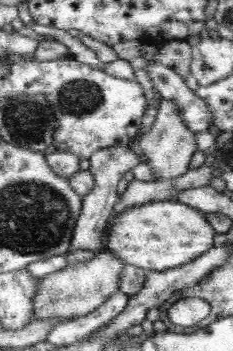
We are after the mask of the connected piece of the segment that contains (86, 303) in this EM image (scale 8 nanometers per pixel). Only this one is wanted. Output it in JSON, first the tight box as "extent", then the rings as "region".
{"extent":[33,247,127,319],"region":[[[103,247],[93,258],[68,264],[63,270],[43,277],[39,294],[33,300],[35,319],[88,315],[121,290],[121,274],[125,266],[127,263],[115,251]]]}

